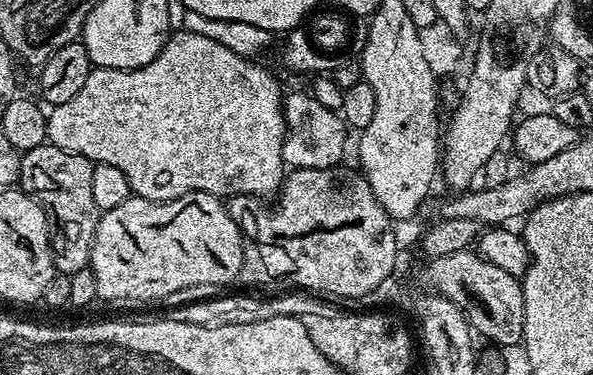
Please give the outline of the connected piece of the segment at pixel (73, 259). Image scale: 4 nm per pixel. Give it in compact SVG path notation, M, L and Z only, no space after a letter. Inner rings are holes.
M45 144L30 148L22 154L22 172L18 183L19 189L29 194L41 208L48 213L50 223L50 241L52 243L52 265L55 273L71 275L86 269L92 260L92 241L96 235L96 226L100 222L102 211L94 204L94 183L90 181L93 162L86 156L66 152L62 148Z

